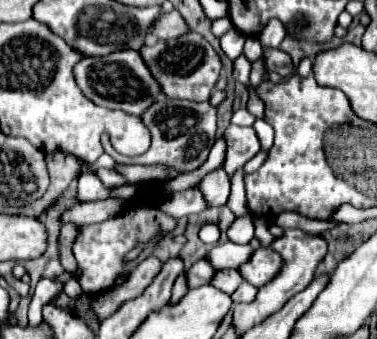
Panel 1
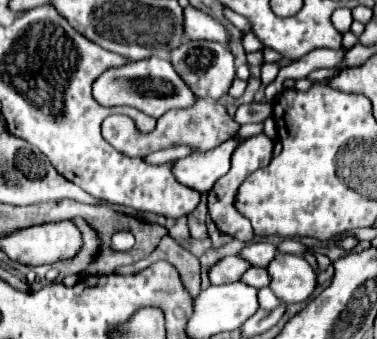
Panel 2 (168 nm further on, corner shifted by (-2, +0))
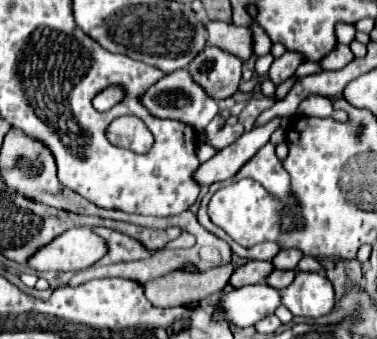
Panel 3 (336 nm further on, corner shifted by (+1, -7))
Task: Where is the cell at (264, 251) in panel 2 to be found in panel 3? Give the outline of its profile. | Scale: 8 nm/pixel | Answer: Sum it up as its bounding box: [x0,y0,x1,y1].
[271,249,303,269]

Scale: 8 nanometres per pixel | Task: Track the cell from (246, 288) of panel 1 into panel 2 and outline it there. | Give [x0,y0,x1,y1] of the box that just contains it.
[260,288,282,310]

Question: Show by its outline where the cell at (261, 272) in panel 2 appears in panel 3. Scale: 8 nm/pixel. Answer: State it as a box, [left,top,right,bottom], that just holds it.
[263,271,295,289]

